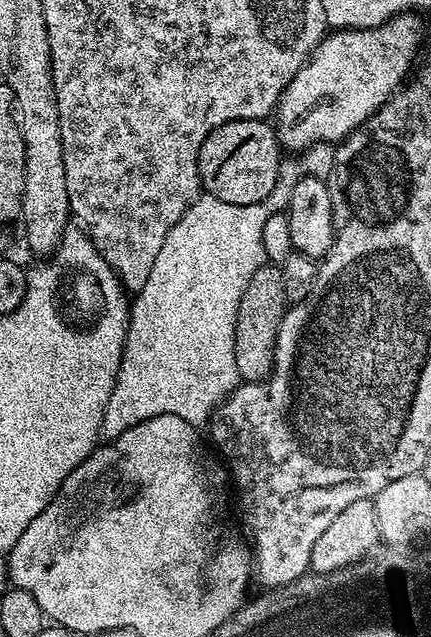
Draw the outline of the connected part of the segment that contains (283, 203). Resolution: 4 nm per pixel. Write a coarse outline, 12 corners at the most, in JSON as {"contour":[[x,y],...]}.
{"contour":[[318,141],[260,203],[203,192],[130,307],[101,436],[205,426],[238,388],[266,224],[332,171]]}

